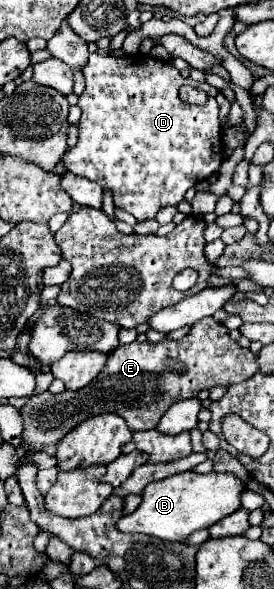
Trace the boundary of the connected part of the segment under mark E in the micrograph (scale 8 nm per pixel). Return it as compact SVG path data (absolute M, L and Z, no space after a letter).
M213 318L199 320L191 332L179 340L165 340L159 344L131 342L119 346L117 352L109 354L105 368L81 392L51 394L43 392L31 396L21 408L25 422L23 444L41 450L45 444L57 444L71 428L97 414L119 414L125 418L133 432L157 428L161 416L175 402L195 398L201 390L213 386L229 386L251 378L257 372L255 354L249 348L241 348L229 338L223 324Z

